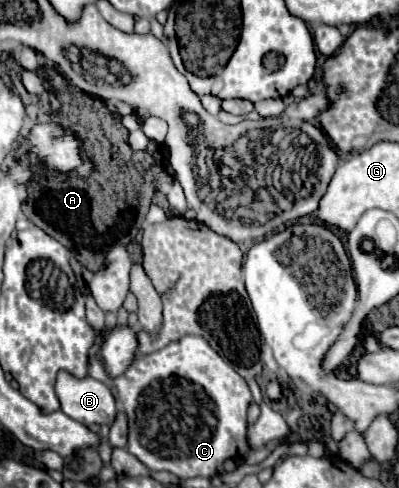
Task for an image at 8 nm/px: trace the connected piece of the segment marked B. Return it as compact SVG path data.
M65 371L59 373L55 391L61 401L61 411L83 425L113 425L117 405L111 389L93 377L75 379Z

